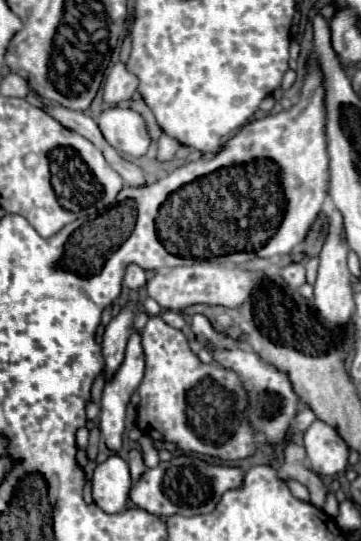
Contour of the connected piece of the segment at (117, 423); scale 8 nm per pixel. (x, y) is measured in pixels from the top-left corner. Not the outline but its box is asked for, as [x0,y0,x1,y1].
[98,333,144,453]

